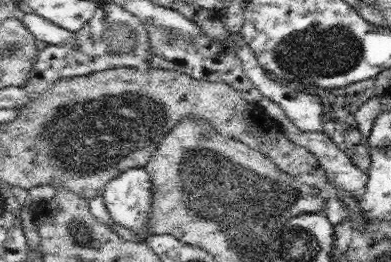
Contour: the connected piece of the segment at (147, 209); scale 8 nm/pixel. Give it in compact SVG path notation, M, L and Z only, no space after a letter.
M145 167L125 170L119 178L109 181L104 186L101 195L114 222L122 224L134 234L146 229L151 212L152 180Z

